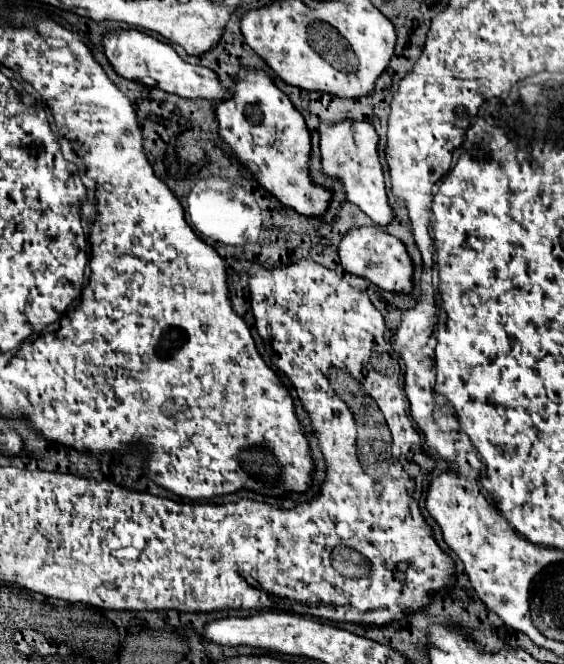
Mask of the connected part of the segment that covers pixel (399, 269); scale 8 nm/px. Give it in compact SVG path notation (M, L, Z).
M374 226L350 228L338 246L338 254L340 254L340 264L344 270L370 280L382 290L388 290L388 292L410 292L412 290L412 284L410 284L412 262L410 262L410 256L404 244L380 228L374 228Z

